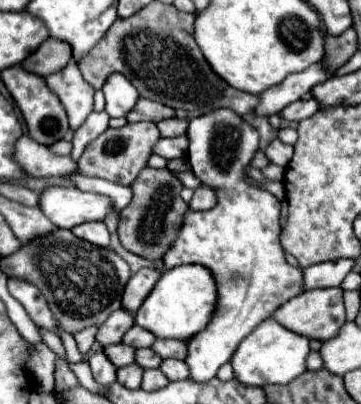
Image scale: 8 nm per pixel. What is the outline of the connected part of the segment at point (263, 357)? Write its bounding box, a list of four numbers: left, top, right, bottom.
[231,319,309,387]

